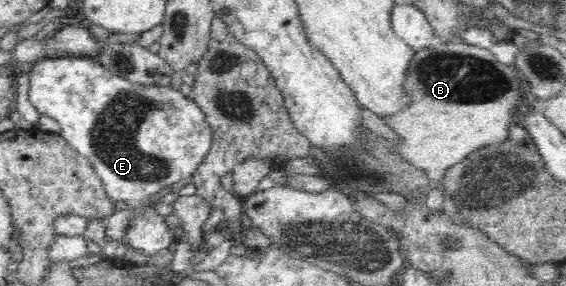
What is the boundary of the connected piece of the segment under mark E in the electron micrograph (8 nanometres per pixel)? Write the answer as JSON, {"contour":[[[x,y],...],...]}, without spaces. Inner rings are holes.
{"contour":[[[79,56],[43,58],[37,61],[29,74],[29,102],[40,115],[57,120],[59,135],[79,154],[88,158],[92,172],[99,177],[104,194],[113,202],[125,202],[132,217],[128,220],[122,240],[128,249],[141,250],[147,257],[170,249],[179,240],[180,230],[167,223],[166,216],[155,210],[151,198],[163,188],[189,178],[213,146],[213,127],[207,123],[203,109],[193,98],[175,90],[173,86],[160,84],[138,84],[123,75],[109,72],[92,57]]]}

